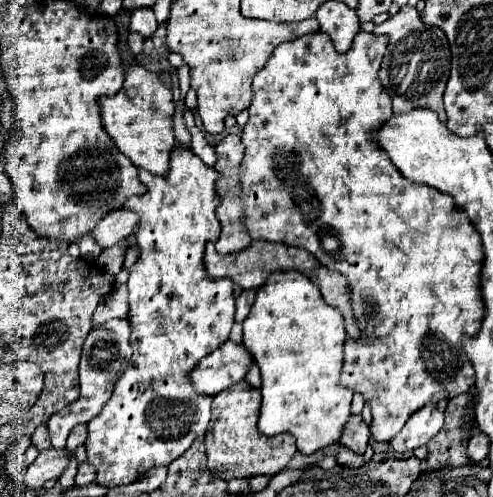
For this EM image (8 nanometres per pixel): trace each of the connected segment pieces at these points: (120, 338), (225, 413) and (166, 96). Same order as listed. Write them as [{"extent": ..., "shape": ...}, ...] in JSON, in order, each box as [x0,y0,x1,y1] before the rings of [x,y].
[{"extent":[47,319,131,449],"shape":[[[111,319],[103,323],[101,327],[93,327],[89,337],[83,343],[83,353],[81,353],[81,365],[79,365],[79,381],[81,381],[81,399],[63,411],[55,413],[47,427],[49,427],[49,437],[55,449],[65,449],[65,441],[71,433],[71,429],[79,423],[89,423],[95,415],[101,413],[103,405],[109,401],[115,381],[119,375],[125,371],[131,359],[131,343],[129,343],[129,321],[127,319]]]},{"extent":[205,381,295,481],"shape":[[[246,381],[235,383],[213,397],[213,413],[209,431],[205,435],[205,447],[209,457],[209,471],[215,477],[221,477],[225,481],[231,479],[249,479],[257,475],[269,475],[283,471],[291,457],[295,455],[295,439],[289,433],[281,433],[273,439],[265,439],[265,435],[257,429],[257,417],[261,407],[261,391],[250,387]]]},{"extent":[101,63,177,177],"shape":[[[137,63],[125,69],[123,91],[119,91],[115,97],[101,99],[101,117],[105,129],[117,143],[119,151],[123,151],[135,167],[161,177],[169,173],[169,159],[177,147],[173,133],[173,113],[175,103],[171,87],[165,85],[157,73],[151,73]]]}]

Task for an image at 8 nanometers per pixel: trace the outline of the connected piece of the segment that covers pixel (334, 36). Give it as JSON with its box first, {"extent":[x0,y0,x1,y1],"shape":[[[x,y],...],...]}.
{"extent":[315,1,359,53],"shape":[[[329,1],[315,15],[319,19],[321,31],[327,33],[337,49],[337,53],[347,53],[355,35],[359,33],[359,17],[355,9],[345,7],[343,3]]]}

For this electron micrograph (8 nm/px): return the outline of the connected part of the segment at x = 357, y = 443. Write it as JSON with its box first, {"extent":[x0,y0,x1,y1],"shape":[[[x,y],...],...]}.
{"extent":[341,415,369,455],"shape":[[[353,415],[345,427],[345,435],[341,437],[341,443],[351,449],[353,453],[363,455],[369,445],[369,427],[363,421],[361,415]]]}

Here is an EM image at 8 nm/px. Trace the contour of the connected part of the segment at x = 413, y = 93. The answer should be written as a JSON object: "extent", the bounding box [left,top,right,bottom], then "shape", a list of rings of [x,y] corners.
{"extent":[375,7,451,123],"shape":[[[401,7],[401,11],[377,25],[375,35],[387,35],[389,45],[381,63],[379,81],[393,99],[393,113],[407,113],[413,109],[431,109],[445,123],[443,91],[449,79],[451,51],[445,33],[439,27],[429,27],[421,21],[415,7]]]}

